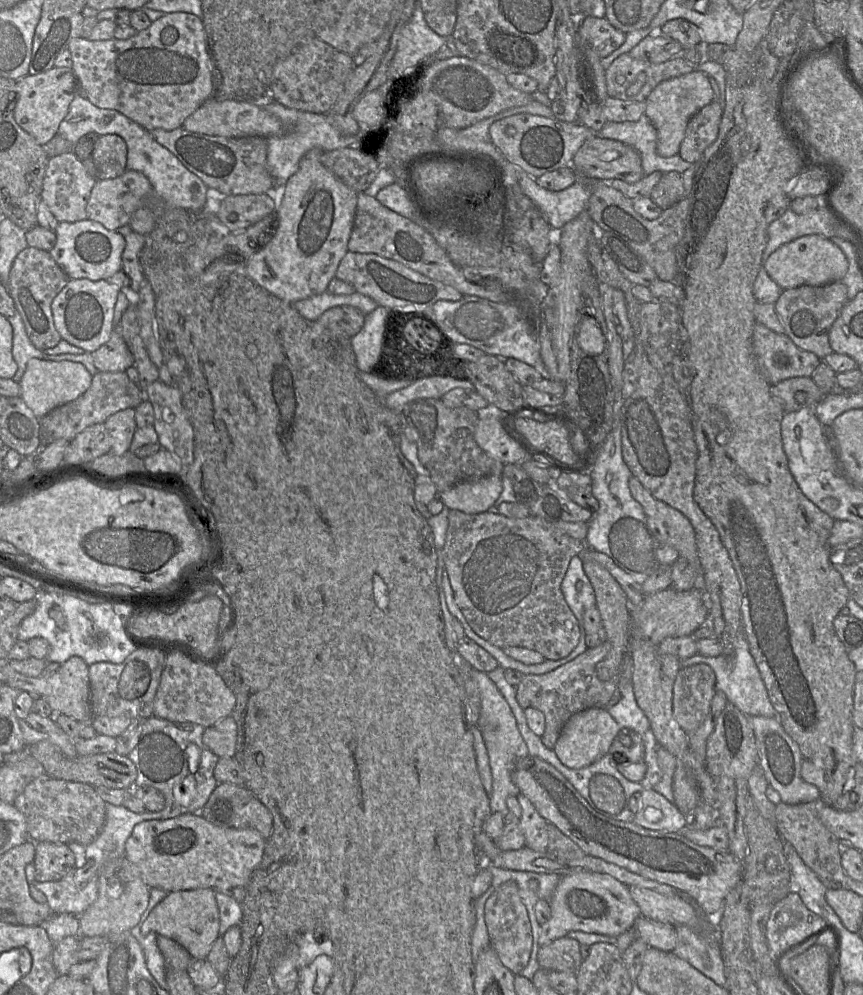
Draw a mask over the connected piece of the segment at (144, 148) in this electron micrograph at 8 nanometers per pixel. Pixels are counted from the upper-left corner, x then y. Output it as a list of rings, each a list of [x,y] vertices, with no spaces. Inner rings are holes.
[[[76,93],[70,104],[69,111],[58,128],[58,135],[72,144],[88,133],[98,135],[115,134],[120,136],[127,145],[126,170],[138,171],[150,181],[153,192],[145,198],[143,205],[134,212],[130,219],[132,229],[126,225],[118,229],[125,237],[131,232],[148,235],[156,226],[160,214],[169,208],[185,209],[192,213],[201,213],[206,202],[209,187],[190,170],[167,148],[160,145],[146,130],[125,115],[112,109],[103,109],[93,105],[86,97]]]

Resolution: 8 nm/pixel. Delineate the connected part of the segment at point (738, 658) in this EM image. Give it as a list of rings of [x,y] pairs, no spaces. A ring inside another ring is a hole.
[[[740,632],[735,642],[734,652],[731,656],[721,654],[716,657],[696,654],[688,659],[680,661],[681,667],[696,664],[709,665],[716,676],[716,690],[722,691],[729,702],[735,705],[746,715],[765,716],[779,719],[779,713],[773,707],[768,691],[761,678],[761,674],[749,650],[749,644],[744,632]]]

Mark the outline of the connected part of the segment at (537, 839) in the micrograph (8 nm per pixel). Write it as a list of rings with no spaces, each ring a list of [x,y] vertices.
[[[522,793],[517,796],[517,800],[522,808],[519,828],[525,837],[525,847],[536,852],[547,852],[548,822]]]

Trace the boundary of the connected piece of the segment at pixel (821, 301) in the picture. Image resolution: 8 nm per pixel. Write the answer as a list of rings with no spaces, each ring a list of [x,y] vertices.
[[[841,280],[819,287],[799,286],[783,290],[775,308],[785,329],[784,333],[793,343],[823,360],[833,353],[829,343],[830,328],[847,302],[847,287]]]

